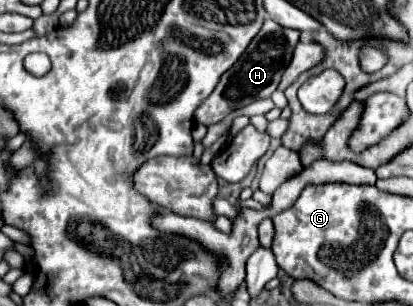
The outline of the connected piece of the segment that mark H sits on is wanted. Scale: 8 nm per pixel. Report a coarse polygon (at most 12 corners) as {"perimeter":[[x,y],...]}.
{"perimeter":[[267,18],[197,108],[199,124],[277,90],[301,32]]}

